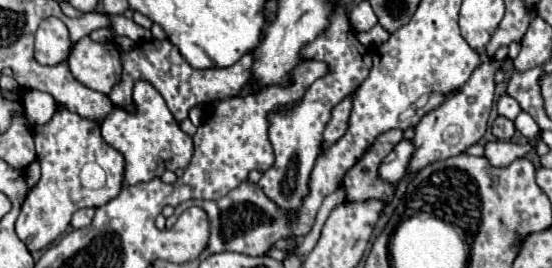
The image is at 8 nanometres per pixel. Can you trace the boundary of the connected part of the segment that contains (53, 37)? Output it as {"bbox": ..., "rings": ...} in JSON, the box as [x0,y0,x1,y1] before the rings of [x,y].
{"bbox":[35,17,71,65],"rings":[[[57,17],[45,19],[35,35],[35,57],[41,57],[43,65],[57,65],[67,61],[71,51],[71,39],[65,23]]]}

